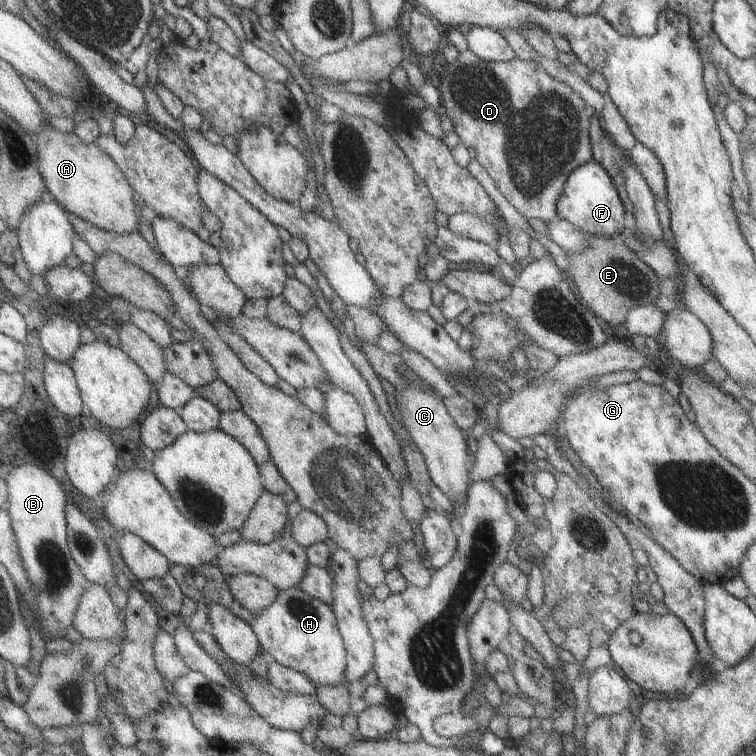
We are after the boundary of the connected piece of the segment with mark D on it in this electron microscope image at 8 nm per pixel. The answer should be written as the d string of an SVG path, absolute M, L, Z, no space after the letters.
M469 51L462 52L449 64L446 76L435 81L441 94L441 106L452 121L453 131L465 147L475 150L474 158L488 172L506 200L526 220L552 221L557 216L556 204L568 176L593 160L589 125L595 110L570 85L550 77L540 63L517 57L495 62L482 60Z

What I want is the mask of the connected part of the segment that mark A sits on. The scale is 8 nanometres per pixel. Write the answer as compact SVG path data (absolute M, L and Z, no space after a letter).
M51 125L44 126L34 138L37 140L40 174L42 174L46 189L56 198L55 202L60 207L106 231L116 234L140 233L139 222L142 216L139 216L136 210L134 200L136 194L130 182L126 180L124 172L102 148L99 148L98 144L83 142L75 133L63 134Z

